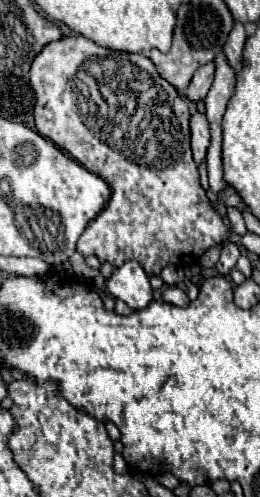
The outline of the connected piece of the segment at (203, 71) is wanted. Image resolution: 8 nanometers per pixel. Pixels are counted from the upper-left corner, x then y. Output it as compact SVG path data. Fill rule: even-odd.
M213 62L201 66L201 68L195 72L191 84L189 84L187 90L185 90L185 96L187 96L191 102L199 102L199 100L205 100L205 98L207 98L207 92L209 92L211 82L213 82L213 72L215 72L215 64L213 64Z

